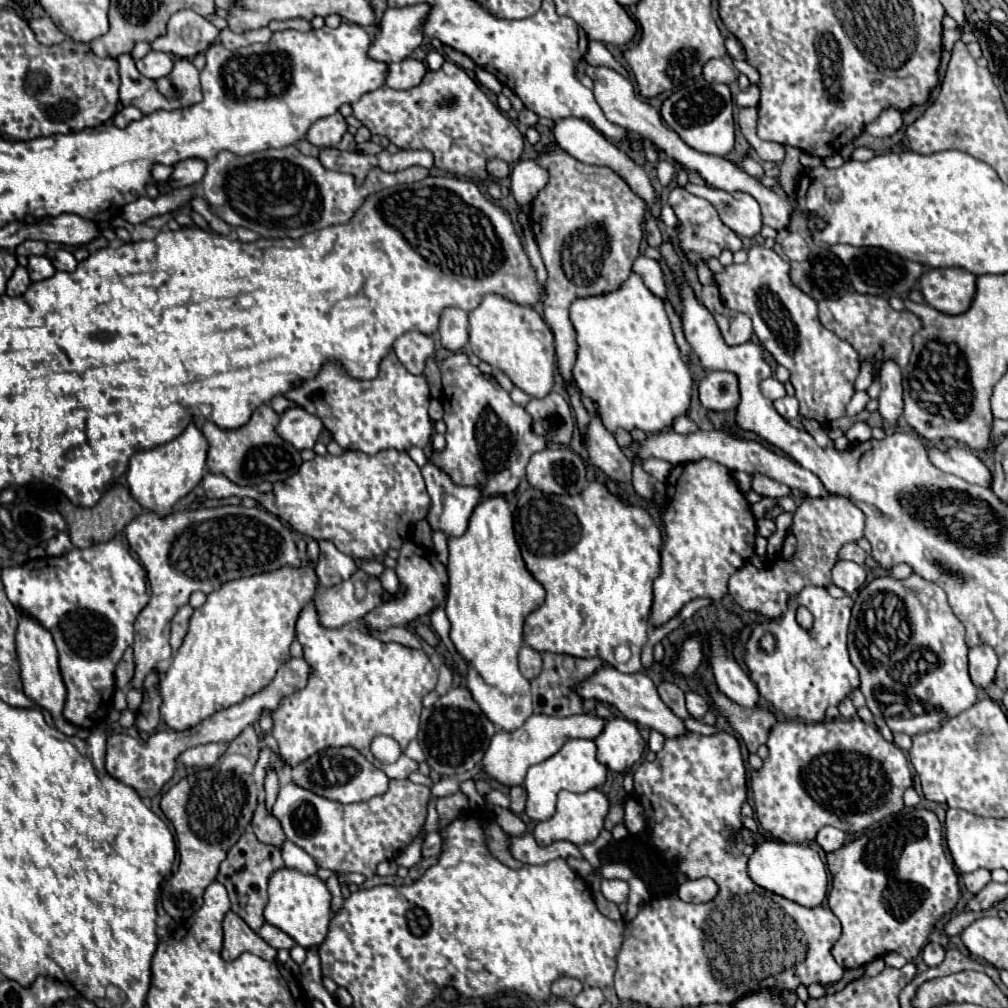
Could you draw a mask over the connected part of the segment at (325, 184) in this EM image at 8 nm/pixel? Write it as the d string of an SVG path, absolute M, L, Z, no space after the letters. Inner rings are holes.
M289 145L283 149L269 149L269 153L259 151L245 157L223 151L207 165L201 185L209 209L225 223L233 227L247 227L265 239L299 239L305 233L347 223L367 195L393 185L415 183L427 175L429 171L423 167L409 167L397 173L375 169L367 175L365 183L357 187L351 175L327 171L319 159L305 157L295 149L295 145Z

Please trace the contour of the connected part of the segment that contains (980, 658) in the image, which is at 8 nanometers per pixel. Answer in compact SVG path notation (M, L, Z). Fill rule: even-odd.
M979 645L969 649L969 675L977 689L987 689L995 681L997 655L991 647Z

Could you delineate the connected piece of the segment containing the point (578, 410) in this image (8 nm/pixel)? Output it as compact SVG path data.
M567 387L567 391L569 391L569 397L571 397L571 405L573 405L573 409L575 409L575 415L577 415L579 429L585 431L585 425L589 423L589 413L587 413L587 409L581 405L581 401L579 401L579 393L577 393L575 389L571 389L571 387Z

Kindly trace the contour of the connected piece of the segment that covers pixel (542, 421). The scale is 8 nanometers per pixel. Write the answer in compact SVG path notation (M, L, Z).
M551 391L543 399L531 399L525 409L533 417L533 429L547 437L553 447L569 445L575 417L563 395Z

